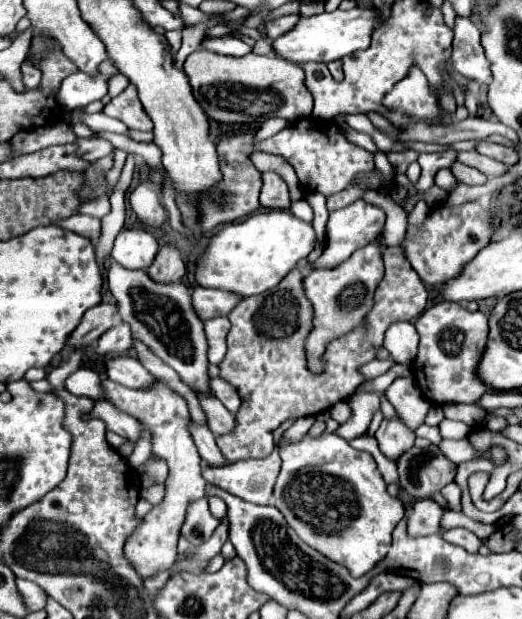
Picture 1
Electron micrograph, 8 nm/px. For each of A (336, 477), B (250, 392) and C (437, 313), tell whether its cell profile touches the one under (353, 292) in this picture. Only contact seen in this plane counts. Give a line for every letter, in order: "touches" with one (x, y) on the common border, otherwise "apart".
A: apart
B: touches (339, 335)
C: apart

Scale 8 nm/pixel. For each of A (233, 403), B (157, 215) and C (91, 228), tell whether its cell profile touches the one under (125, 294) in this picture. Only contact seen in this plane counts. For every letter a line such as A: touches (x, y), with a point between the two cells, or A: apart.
A: touches (208, 385)
B: apart
C: apart

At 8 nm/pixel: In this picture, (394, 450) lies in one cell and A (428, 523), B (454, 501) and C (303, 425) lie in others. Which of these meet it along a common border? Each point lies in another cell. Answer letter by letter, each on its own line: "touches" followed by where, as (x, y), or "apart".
A: apart
B: apart
C: apart

